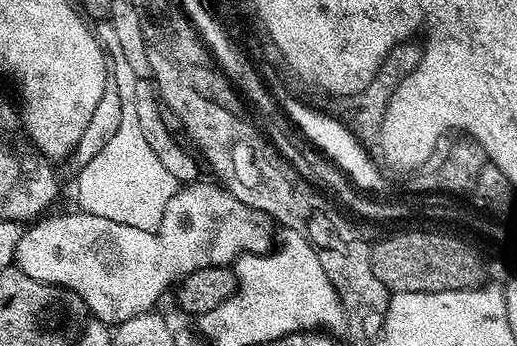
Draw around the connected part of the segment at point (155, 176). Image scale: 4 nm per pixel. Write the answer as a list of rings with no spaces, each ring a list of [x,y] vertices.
[[[102,24],[97,25],[96,35],[102,51],[108,57],[108,72],[115,76],[116,86],[120,90],[120,106],[122,107],[122,121],[120,130],[116,130],[116,135],[92,158],[92,162],[81,165],[78,171],[78,204],[77,207],[88,214],[96,214],[100,218],[112,218],[112,222],[120,222],[124,226],[136,226],[140,230],[155,231],[160,226],[164,218],[164,210],[168,202],[178,192],[180,187],[178,180],[160,166],[160,158],[152,151],[152,146],[144,142],[144,130],[140,130],[140,118],[136,118],[136,82],[138,77],[132,72],[129,64],[126,64],[125,57],[122,56],[122,48],[119,47],[118,38],[110,27]]]

